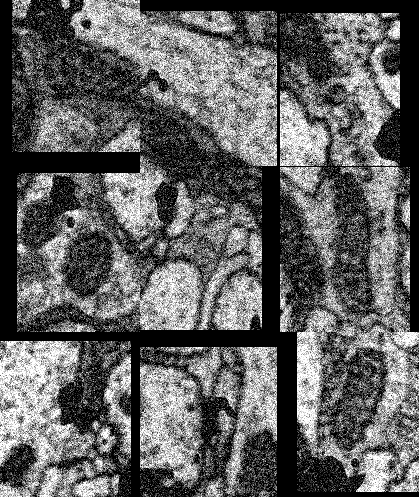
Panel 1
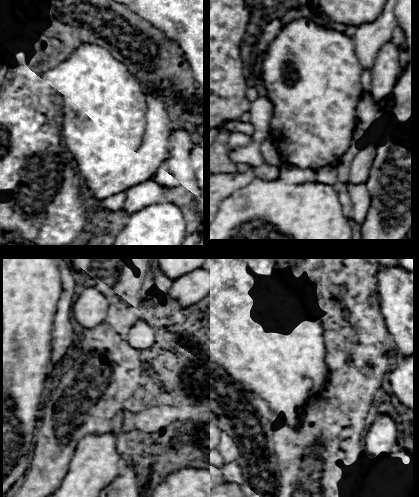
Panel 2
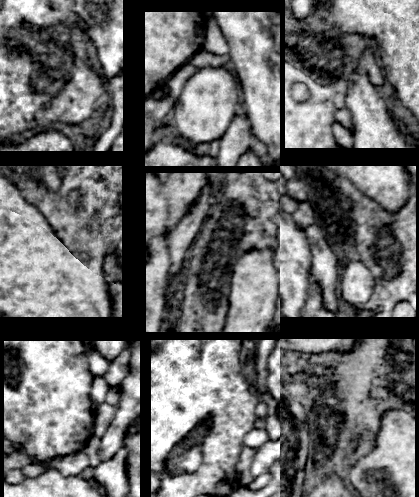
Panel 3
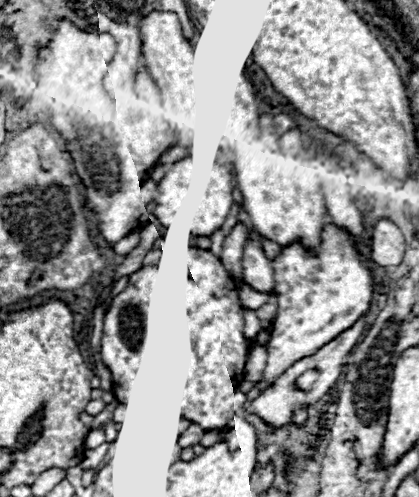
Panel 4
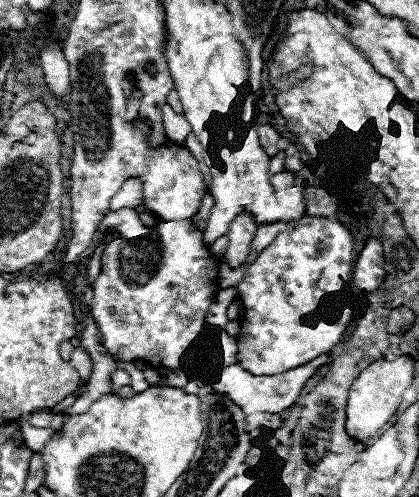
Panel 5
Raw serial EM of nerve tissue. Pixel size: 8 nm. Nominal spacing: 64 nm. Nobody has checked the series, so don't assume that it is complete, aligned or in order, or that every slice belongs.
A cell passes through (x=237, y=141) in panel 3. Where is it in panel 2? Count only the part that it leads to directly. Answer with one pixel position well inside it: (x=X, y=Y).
(x=369, y=39)

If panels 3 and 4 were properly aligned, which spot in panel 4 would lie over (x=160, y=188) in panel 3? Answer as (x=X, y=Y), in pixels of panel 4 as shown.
(x=313, y=295)

